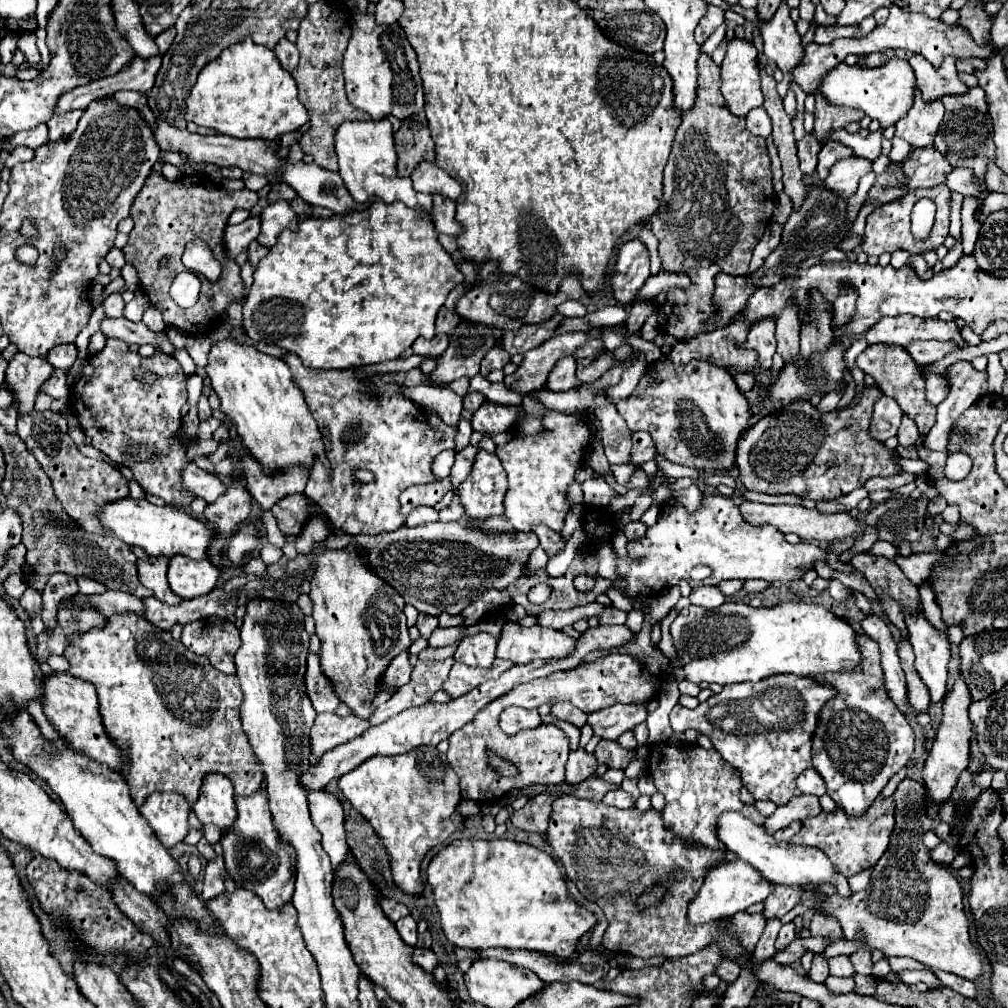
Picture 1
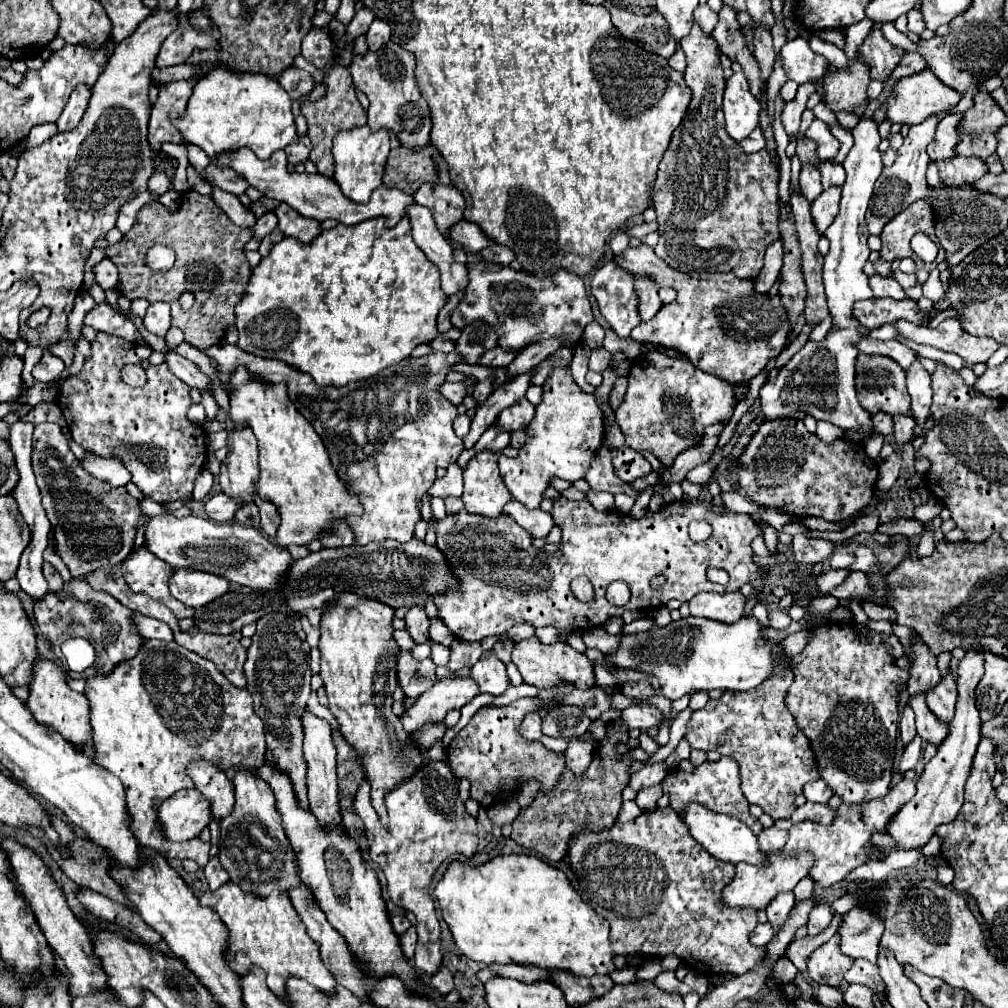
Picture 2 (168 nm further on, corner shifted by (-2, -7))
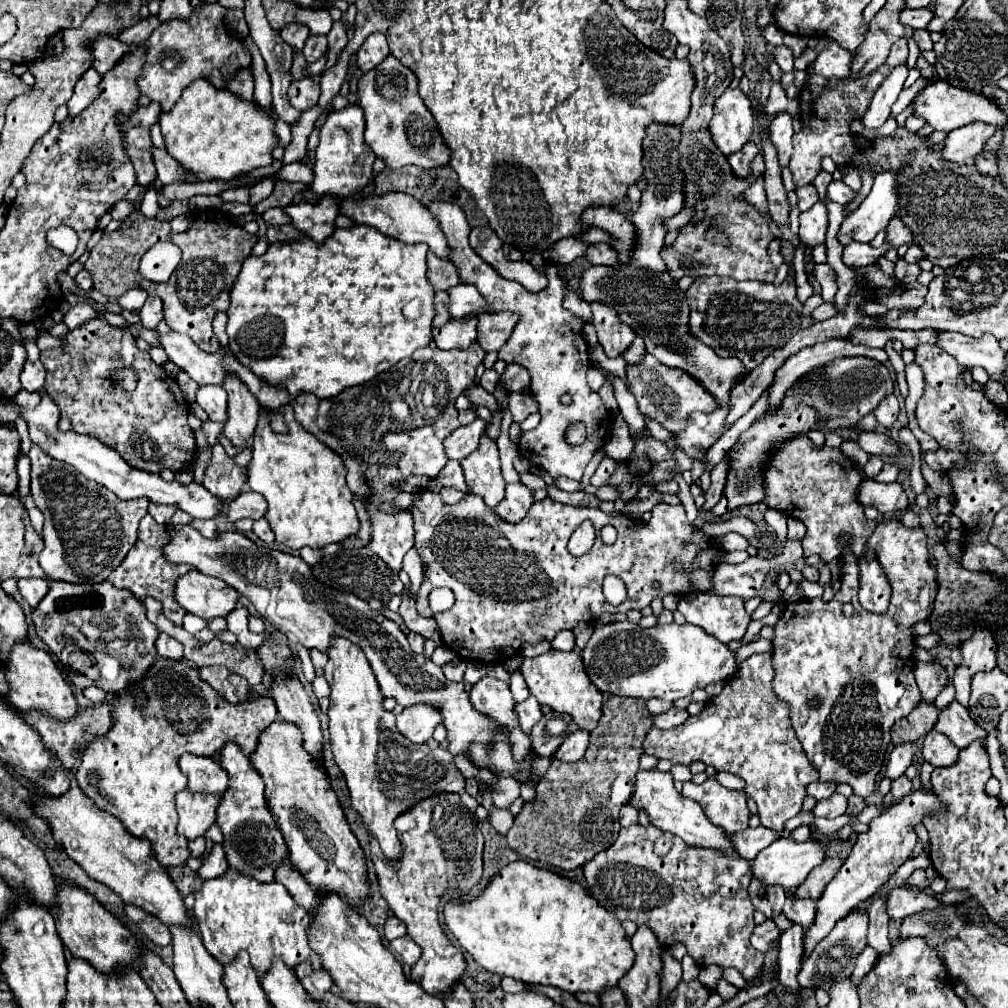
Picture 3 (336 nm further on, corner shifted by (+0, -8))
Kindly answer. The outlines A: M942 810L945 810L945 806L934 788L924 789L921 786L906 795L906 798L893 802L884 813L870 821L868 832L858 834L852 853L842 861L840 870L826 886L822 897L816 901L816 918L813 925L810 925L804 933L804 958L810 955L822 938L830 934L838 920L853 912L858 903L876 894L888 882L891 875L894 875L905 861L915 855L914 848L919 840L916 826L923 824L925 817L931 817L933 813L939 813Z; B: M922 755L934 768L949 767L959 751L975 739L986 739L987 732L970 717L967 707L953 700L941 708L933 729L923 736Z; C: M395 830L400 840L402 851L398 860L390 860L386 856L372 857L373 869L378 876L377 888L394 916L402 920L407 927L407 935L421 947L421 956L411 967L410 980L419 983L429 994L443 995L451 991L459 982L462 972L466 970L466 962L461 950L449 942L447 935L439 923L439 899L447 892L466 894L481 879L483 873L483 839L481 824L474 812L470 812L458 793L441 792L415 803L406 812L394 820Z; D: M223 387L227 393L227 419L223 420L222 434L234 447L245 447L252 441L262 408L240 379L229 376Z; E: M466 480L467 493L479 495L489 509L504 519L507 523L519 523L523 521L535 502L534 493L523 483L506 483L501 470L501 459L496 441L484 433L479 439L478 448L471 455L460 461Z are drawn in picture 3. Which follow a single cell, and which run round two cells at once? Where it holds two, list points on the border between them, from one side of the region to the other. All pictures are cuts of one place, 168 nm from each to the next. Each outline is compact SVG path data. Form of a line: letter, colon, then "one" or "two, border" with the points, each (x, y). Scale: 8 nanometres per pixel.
A: one
B: two, border (933, 728), (945, 734), (960, 749)
C: one
D: one
E: two, border (507, 483), (504, 486), (504, 496), (492, 509)

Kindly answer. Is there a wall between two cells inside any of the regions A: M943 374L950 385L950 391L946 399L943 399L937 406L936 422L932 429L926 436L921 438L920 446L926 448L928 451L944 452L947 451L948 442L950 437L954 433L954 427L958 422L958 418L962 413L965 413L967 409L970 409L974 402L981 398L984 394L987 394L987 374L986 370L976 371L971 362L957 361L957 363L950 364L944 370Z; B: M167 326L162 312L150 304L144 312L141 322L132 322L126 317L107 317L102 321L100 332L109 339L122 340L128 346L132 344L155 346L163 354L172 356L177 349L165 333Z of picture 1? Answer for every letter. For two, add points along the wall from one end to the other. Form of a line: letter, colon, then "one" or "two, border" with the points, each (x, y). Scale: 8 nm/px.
A: one
B: two, border (140, 322), (143, 322), (154, 331), (164, 332)

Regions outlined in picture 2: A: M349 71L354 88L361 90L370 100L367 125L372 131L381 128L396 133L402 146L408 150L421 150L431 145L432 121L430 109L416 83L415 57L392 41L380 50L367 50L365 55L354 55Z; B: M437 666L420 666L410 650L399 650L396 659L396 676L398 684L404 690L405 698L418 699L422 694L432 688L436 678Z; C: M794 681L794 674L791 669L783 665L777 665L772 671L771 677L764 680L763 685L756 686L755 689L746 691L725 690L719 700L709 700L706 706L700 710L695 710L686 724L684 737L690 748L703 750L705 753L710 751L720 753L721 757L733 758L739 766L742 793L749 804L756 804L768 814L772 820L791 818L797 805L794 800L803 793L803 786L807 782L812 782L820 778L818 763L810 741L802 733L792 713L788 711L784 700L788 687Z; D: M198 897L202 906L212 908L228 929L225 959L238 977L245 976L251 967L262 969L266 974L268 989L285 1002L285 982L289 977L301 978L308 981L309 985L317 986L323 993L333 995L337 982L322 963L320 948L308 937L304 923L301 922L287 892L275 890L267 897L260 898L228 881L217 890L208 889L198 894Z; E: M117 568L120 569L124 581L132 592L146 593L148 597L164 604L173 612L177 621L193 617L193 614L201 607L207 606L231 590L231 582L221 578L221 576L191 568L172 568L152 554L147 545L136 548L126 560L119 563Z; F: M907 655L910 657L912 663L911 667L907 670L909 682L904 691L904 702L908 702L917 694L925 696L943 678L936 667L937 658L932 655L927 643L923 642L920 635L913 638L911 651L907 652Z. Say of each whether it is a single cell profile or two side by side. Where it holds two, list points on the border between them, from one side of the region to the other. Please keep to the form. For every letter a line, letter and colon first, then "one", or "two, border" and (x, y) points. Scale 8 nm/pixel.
A: one
B: one
C: one
D: one
E: two, border (175, 569), (168, 580), (169, 591), (184, 604), (196, 610)
F: one

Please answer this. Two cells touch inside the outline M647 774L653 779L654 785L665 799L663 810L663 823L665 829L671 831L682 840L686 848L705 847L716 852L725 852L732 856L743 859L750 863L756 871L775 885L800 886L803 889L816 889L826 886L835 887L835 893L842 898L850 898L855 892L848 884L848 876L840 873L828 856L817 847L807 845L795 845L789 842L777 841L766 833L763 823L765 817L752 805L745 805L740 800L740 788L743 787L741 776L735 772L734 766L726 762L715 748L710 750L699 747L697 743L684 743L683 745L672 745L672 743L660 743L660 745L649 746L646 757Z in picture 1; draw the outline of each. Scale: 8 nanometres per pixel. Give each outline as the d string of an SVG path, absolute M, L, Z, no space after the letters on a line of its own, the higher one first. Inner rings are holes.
M697 743L651 745L646 757L646 768L657 791L666 801L662 813L665 829L677 835L686 848L705 847L727 853L727 848L719 842L716 833L719 815L723 813L738 812L756 824L764 823L765 817L756 807L745 805L740 800L740 788L743 787L741 776L715 748L708 750Z
M727 812L719 815L716 833L719 842L727 848L728 854L731 855L731 851L736 853L732 856L750 863L756 871L775 885L816 889L829 884L835 887L835 893L842 898L850 898L855 894L848 884L849 877L840 873L822 850L813 846L777 841L773 835L766 833L763 825L754 823L742 813Z

